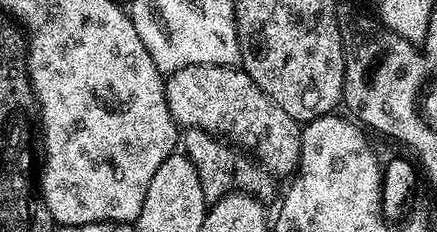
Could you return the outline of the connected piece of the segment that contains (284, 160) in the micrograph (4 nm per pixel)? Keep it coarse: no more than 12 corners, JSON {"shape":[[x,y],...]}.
{"shape":[[243,68],[167,74],[177,126],[223,135],[277,179],[300,162],[301,122]]}

